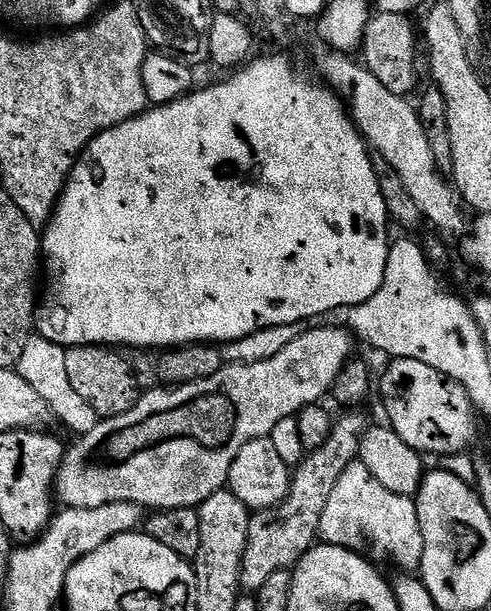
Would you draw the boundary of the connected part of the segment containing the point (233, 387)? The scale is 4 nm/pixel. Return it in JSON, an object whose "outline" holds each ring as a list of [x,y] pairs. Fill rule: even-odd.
{"outline":[[[345,326],[314,327],[311,331],[309,328],[303,330],[302,335],[296,337],[296,341],[292,341],[292,345],[280,349],[280,353],[276,353],[276,357],[268,357],[255,363],[230,363],[224,365],[220,369],[220,373],[216,373],[204,381],[155,386],[155,391],[150,391],[147,395],[145,392],[139,398],[138,403],[132,409],[128,409],[128,413],[118,415],[115,419],[102,419],[96,425],[96,429],[85,432],[79,438],[82,440],[75,447],[71,446],[67,450],[66,460],[62,462],[62,467],[58,470],[58,482],[56,484],[56,491],[61,502],[63,499],[63,504],[66,507],[87,507],[88,509],[96,509],[100,505],[112,505],[113,503],[134,503],[140,508],[154,507],[150,509],[157,509],[158,511],[171,511],[181,507],[195,509],[201,507],[204,501],[208,501],[208,497],[212,497],[212,493],[223,490],[229,484],[232,461],[236,461],[236,455],[240,453],[240,449],[244,449],[244,445],[248,445],[257,439],[269,437],[272,429],[276,429],[276,425],[280,425],[280,421],[297,416],[310,404],[321,404],[325,400],[325,395],[327,398],[333,392],[341,371],[345,369],[346,364],[351,361],[355,354],[353,353],[354,343],[356,344],[355,336]]]}

